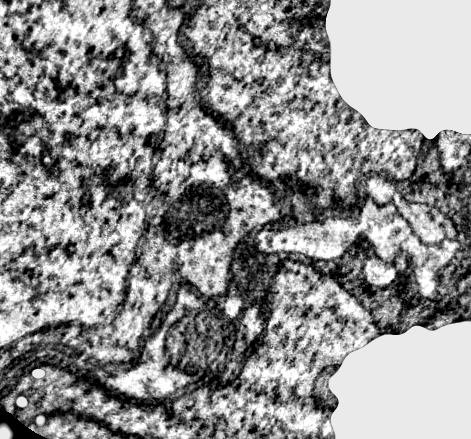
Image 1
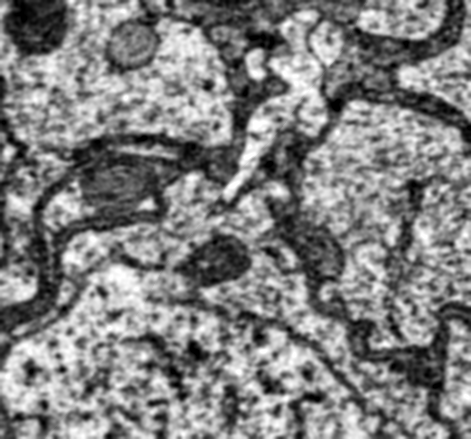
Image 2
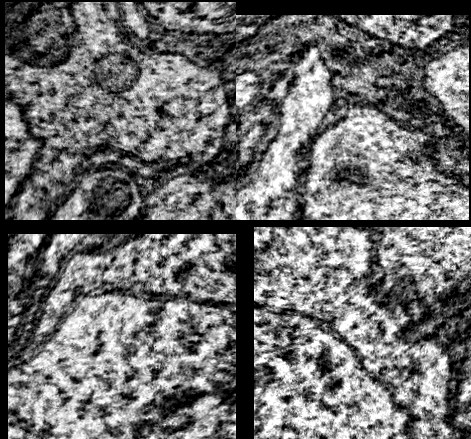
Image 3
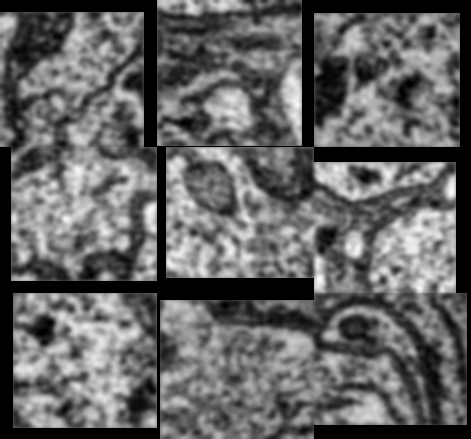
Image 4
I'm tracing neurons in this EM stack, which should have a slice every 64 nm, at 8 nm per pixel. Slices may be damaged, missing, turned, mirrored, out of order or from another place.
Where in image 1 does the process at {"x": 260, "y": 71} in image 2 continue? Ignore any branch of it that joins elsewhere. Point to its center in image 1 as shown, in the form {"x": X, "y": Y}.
{"x": 378, "y": 274}

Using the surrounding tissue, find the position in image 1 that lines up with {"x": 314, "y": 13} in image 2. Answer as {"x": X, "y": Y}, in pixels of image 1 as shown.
{"x": 447, "y": 247}

